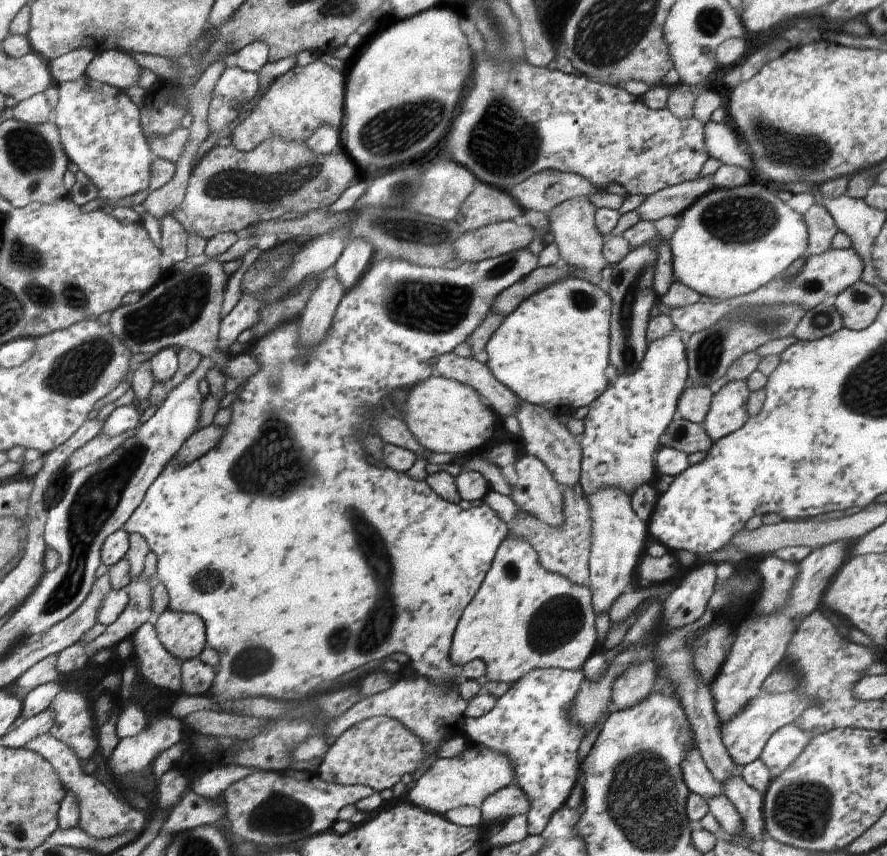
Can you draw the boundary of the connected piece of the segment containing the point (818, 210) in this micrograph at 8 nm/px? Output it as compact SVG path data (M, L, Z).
M814 203L803 218L808 232L807 253L819 255L830 249L833 236L839 231L830 212Z

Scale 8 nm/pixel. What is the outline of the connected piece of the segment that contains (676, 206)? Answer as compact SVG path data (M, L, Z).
M698 176L696 180L670 185L654 192L635 209L635 212L638 212L642 221L653 223L664 216L680 217L686 208L690 208L698 198L712 192L714 188L710 177Z

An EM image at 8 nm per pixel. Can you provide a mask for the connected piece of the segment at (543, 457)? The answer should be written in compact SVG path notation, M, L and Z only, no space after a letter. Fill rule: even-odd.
M520 400L514 416L518 419L522 429L521 436L527 454L539 458L544 463L544 466L552 472L554 480L561 489L574 488L580 478L582 458L582 449L580 444L576 442L575 435L570 433L566 425L561 424L551 412L544 410L542 406L530 404L530 402Z

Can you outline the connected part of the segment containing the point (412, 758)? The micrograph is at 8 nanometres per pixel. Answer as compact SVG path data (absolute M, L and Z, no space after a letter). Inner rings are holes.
M380 715L362 720L342 732L326 752L316 772L324 782L330 784L364 785L372 788L374 794L355 804L358 811L369 812L381 805L382 790L392 788L406 773L413 775L424 758L426 750L418 736L398 720Z

